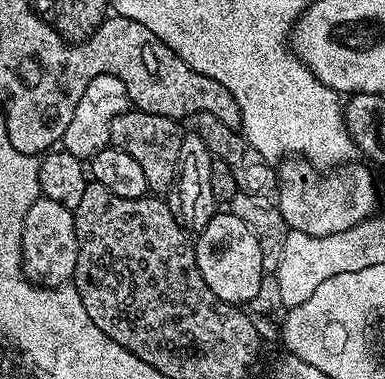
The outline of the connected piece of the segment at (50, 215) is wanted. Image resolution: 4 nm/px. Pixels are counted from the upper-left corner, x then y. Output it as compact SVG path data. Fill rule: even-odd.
M41 198L29 206L21 230L21 254L23 255L23 273L28 280L43 288L56 288L72 279L77 266L77 234L75 233L74 211L61 202Z

